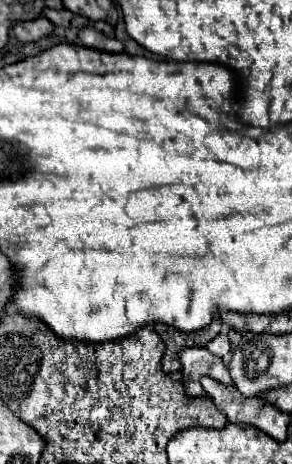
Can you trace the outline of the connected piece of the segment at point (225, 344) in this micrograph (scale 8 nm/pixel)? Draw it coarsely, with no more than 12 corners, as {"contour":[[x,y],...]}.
{"contour":[[221,331],[207,349],[217,357],[229,355],[227,333]]}

